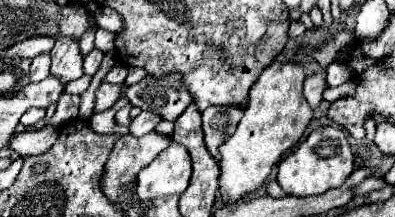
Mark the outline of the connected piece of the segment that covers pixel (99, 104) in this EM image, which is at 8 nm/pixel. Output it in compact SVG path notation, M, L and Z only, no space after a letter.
M102 83L96 91L96 101L94 101L94 113L100 113L100 111L106 111L110 109L118 97L120 97L120 91L122 87L120 85L110 85L110 83Z

